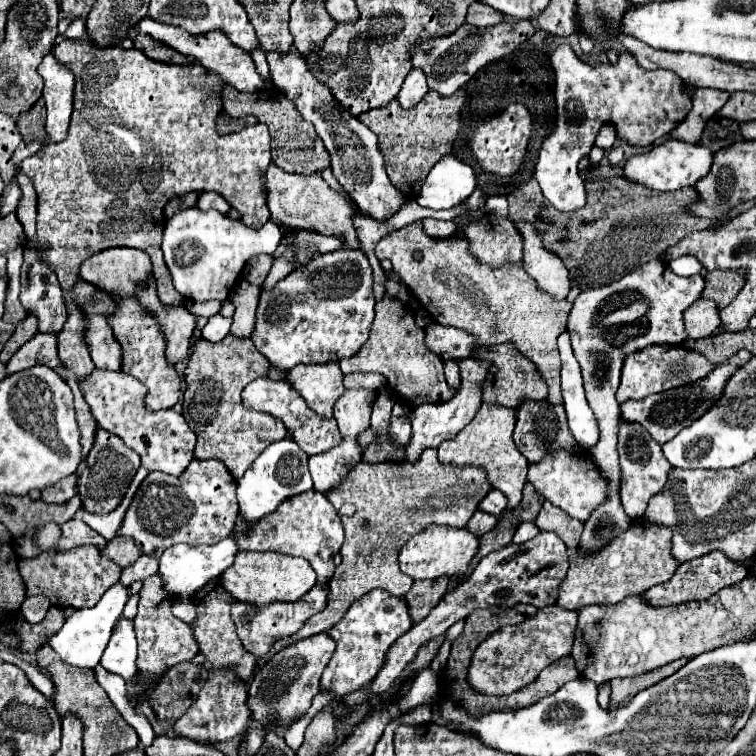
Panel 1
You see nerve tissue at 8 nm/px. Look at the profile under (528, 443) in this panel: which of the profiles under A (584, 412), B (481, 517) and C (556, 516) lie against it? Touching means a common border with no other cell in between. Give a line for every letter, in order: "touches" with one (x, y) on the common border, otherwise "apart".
A: touches (569, 427)
B: apart
C: apart

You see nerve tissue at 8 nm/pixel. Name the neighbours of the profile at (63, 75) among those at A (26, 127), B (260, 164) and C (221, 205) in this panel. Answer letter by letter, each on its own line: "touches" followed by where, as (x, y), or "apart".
A: touches (45, 118)
B: touches (72, 99)
C: apart

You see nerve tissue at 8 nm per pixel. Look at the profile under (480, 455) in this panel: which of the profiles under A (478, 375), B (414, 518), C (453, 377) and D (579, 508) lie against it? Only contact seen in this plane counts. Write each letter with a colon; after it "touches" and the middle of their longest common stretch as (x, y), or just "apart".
A: touches (461, 428)
B: touches (466, 464)
C: apart
D: touches (526, 472)

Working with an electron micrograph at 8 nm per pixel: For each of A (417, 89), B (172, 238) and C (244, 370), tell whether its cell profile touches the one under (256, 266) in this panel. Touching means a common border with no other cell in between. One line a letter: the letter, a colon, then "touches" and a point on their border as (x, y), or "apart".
A: apart
B: touches (251, 258)
C: apart

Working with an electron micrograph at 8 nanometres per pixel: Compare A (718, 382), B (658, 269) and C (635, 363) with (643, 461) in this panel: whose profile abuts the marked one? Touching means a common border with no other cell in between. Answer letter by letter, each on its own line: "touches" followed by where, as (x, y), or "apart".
A: touches (644, 430)
B: touches (618, 455)
C: apart

